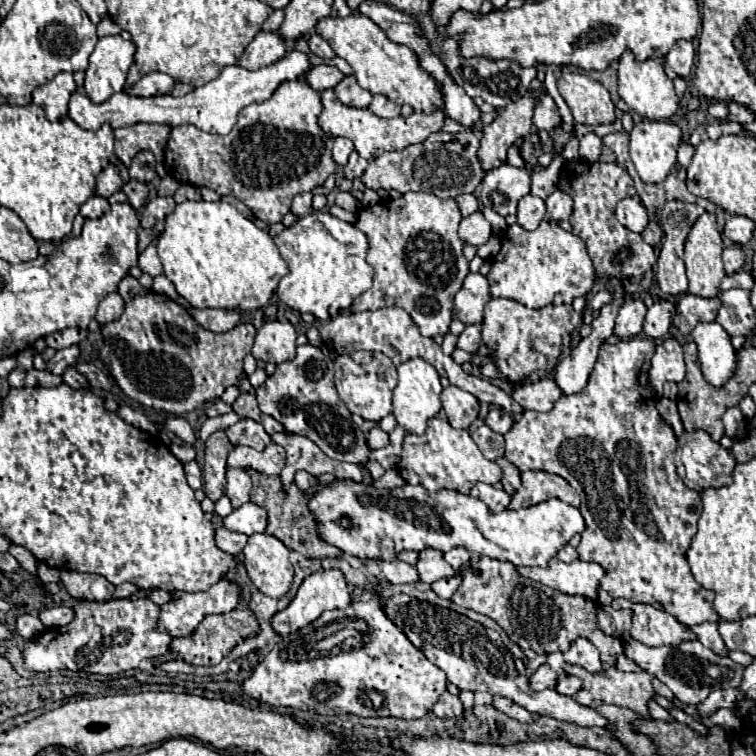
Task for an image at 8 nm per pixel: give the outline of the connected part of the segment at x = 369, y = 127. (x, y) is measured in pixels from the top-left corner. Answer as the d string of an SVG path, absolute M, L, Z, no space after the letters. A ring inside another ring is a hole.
M324 89L320 93L322 99L322 113L318 115L318 125L324 129L324 133L328 137L348 137L356 151L360 153L360 157L364 159L376 159L380 157L384 151L400 151L406 145L424 141L430 133L438 133L444 121L444 113L432 113L432 115L424 115L424 113L412 113L410 117L398 117L398 119L382 119L382 117L374 117L374 113L370 113L370 109L350 109L348 105L342 105L334 93L334 89Z

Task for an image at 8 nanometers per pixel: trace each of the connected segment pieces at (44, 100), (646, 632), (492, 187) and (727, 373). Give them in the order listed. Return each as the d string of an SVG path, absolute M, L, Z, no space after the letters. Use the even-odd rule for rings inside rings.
M58 73L52 81L40 85L34 91L32 103L40 105L46 111L48 121L60 121L68 117L68 101L74 91L76 91L74 77L70 73Z
M614 599L612 609L632 609L632 627L630 637L648 645L648 647L660 647L660 645L680 645L684 641L696 641L696 635L680 623L670 613L656 609L652 605L632 603L628 599Z
M508 163L490 169L480 185L480 203L498 215L516 215L518 201L530 193L530 173Z
M698 323L692 337L698 347L704 379L714 387L722 387L736 371L736 351L730 335L718 323Z

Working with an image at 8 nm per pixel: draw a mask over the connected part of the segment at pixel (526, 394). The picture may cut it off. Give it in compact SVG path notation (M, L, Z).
M542 379L538 383L518 387L512 397L522 405L522 409L530 411L550 411L554 403L560 399L562 391L554 379Z

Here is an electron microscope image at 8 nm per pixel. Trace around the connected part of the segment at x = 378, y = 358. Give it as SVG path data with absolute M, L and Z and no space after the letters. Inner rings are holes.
M354 351L336 359L336 389L350 413L378 423L392 413L392 391L396 387L396 367L390 357L372 351Z

